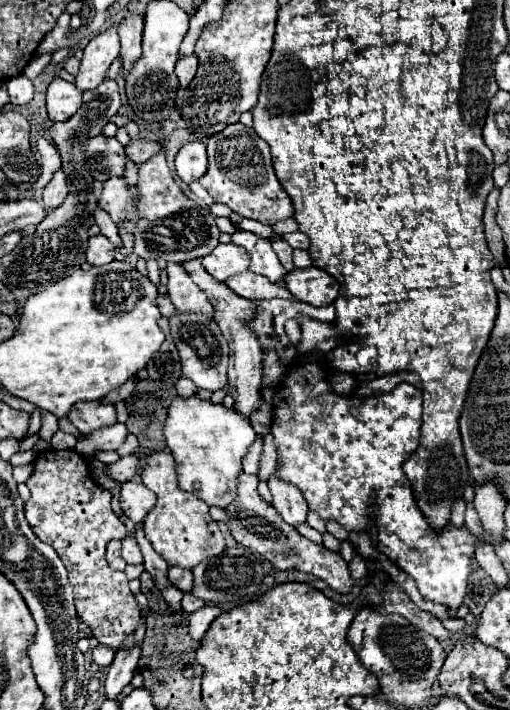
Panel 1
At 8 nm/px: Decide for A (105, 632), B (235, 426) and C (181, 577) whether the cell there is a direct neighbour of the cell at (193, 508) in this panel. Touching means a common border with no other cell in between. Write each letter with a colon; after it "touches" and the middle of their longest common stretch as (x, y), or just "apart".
A: apart
B: touches (180, 487)
C: touches (180, 566)

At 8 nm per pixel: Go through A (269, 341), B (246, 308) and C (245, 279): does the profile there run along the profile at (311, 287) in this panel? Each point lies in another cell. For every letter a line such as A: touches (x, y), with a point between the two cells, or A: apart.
A: touches (311, 304)
B: apart
C: touches (289, 291)

